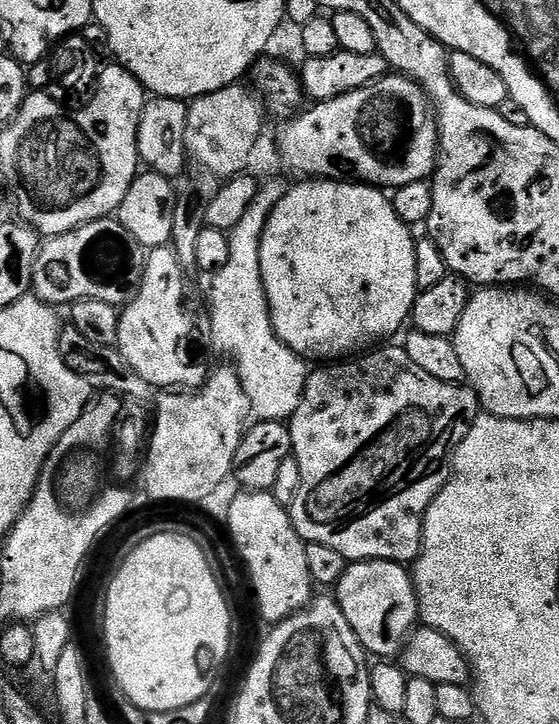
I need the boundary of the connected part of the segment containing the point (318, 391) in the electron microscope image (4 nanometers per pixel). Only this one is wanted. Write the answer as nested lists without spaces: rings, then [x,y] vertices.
[[[403,347],[379,348],[365,351],[343,362],[332,362],[327,366],[317,367],[320,368],[317,372],[316,369],[309,371],[308,381],[304,383],[304,393],[300,396],[300,404],[290,417],[291,455],[296,457],[298,474],[301,475],[298,494],[290,506],[290,515],[296,532],[305,542],[330,546],[330,550],[338,550],[338,554],[342,554],[345,561],[392,560],[395,564],[408,566],[420,553],[426,510],[432,505],[436,495],[444,489],[444,482],[450,475],[448,455],[453,451],[461,433],[476,419],[481,407],[476,392],[467,383],[441,382],[439,378],[426,374],[426,370],[421,370],[419,366],[414,366],[414,362],[410,362],[410,354],[406,354]]]

